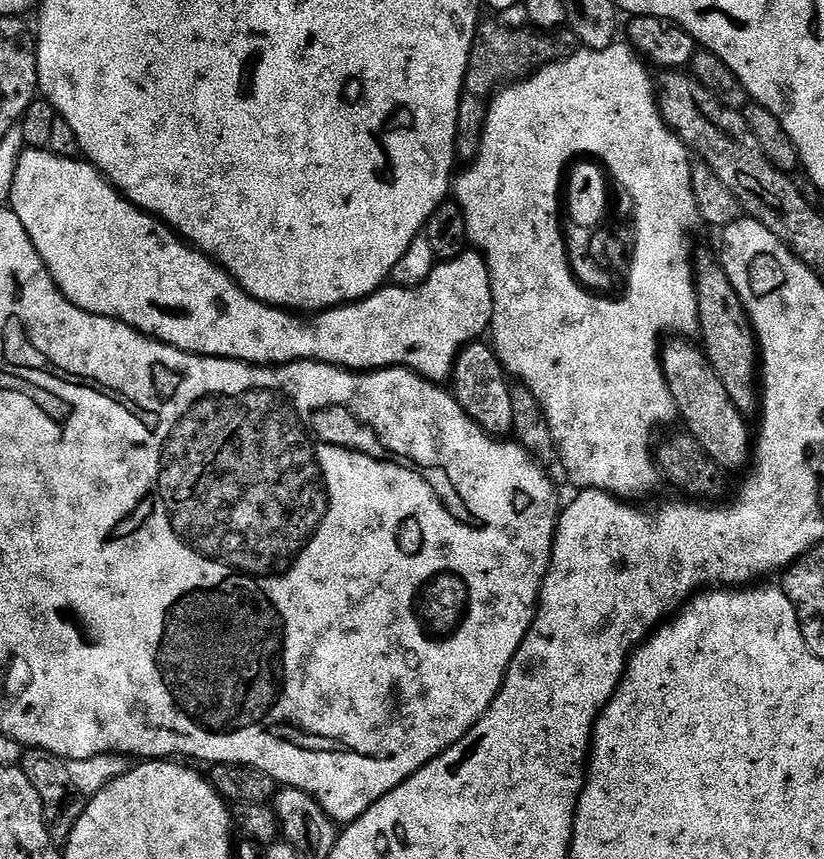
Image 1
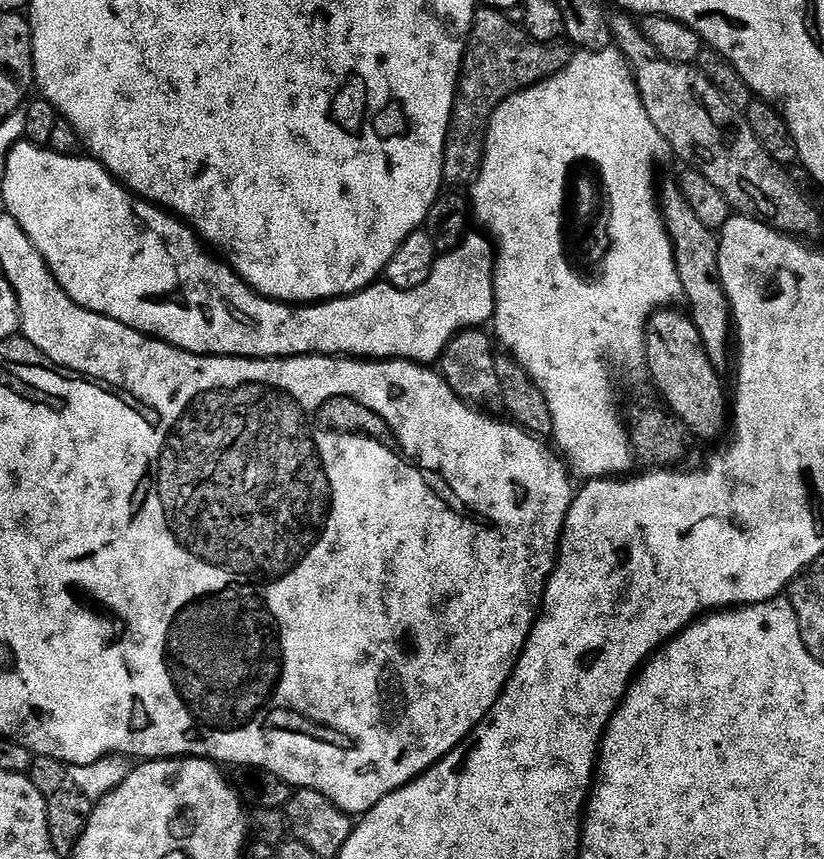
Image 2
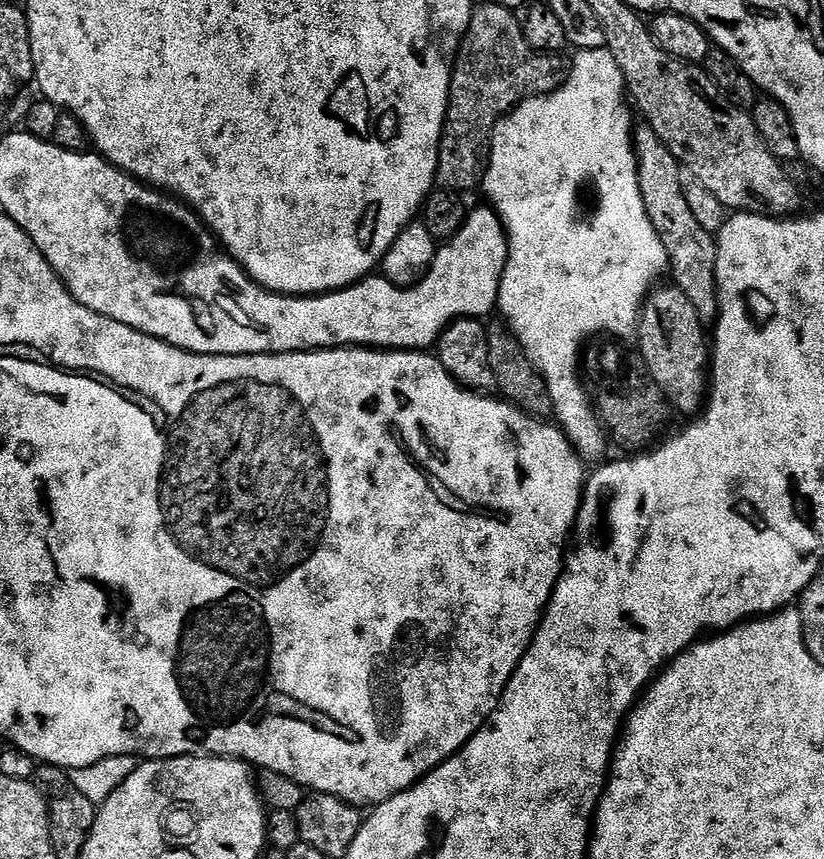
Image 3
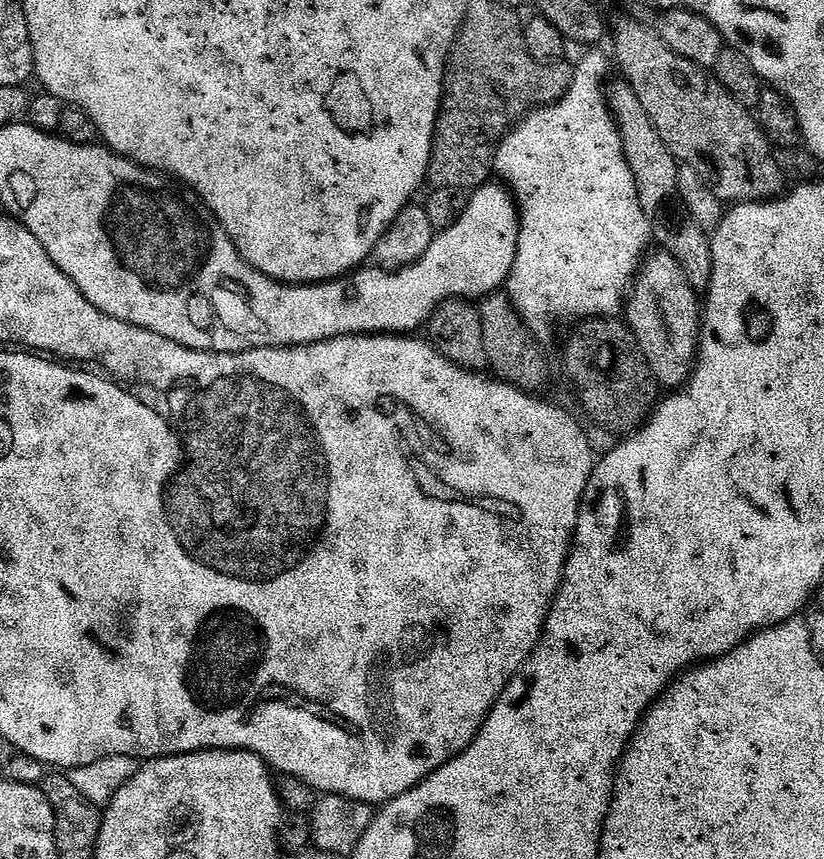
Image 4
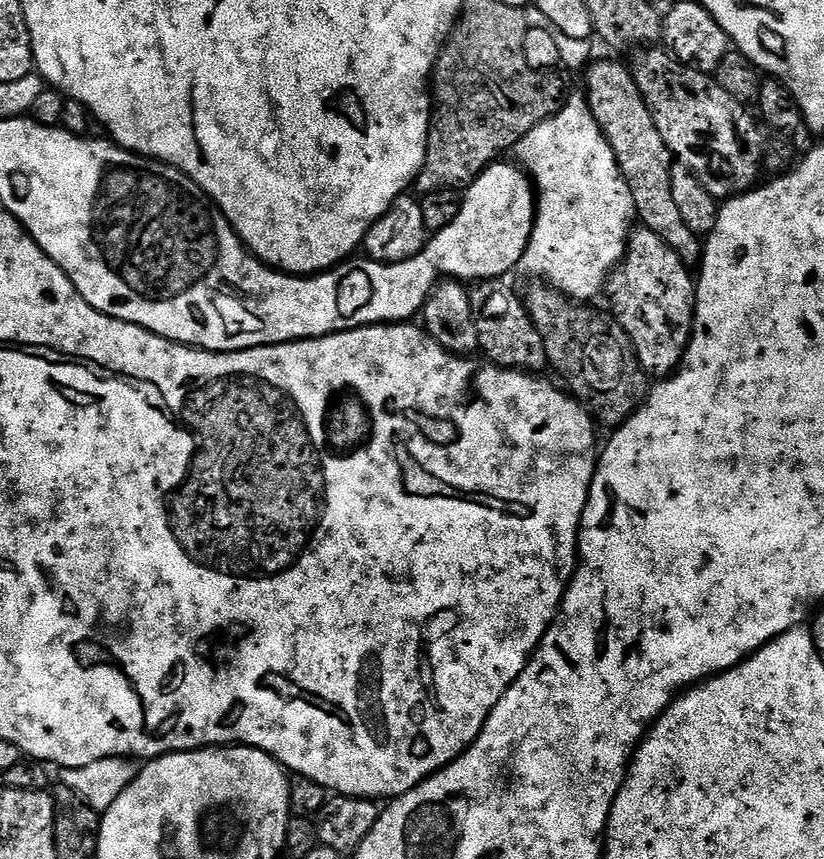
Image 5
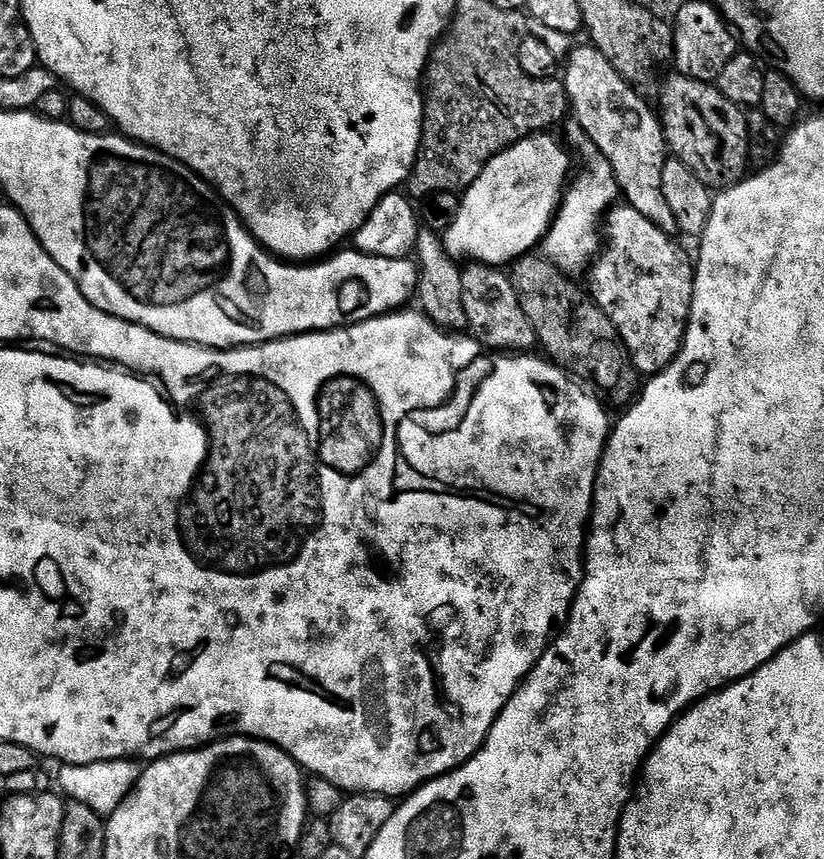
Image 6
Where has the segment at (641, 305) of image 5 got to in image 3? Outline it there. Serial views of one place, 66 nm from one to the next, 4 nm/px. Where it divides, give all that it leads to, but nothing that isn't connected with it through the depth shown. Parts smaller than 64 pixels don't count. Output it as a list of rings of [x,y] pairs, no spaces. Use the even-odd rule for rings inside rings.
[[[675,286],[669,288],[653,287],[648,298],[640,310],[640,323],[638,325],[638,355],[644,359],[644,365],[654,378],[658,390],[668,399],[669,405],[680,412],[696,414],[705,407],[706,393],[710,387],[710,340],[704,336],[705,321],[698,318],[698,310],[690,303],[690,298],[682,294],[682,290]]]

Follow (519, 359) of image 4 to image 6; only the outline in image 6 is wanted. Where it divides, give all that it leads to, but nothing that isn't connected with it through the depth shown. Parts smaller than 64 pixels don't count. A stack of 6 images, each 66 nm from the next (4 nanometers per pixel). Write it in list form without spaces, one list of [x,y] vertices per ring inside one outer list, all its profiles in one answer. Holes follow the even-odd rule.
[[[465,263],[462,268],[462,302],[466,306],[467,331],[485,349],[528,354],[537,347],[536,331],[518,302],[512,277],[507,271],[491,264]]]

